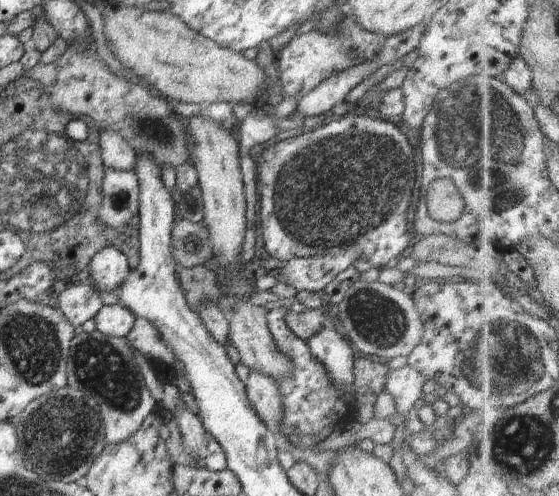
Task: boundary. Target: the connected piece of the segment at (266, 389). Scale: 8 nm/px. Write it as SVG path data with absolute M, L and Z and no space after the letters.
M250 370L248 380L246 380L245 388L250 400L250 404L254 406L254 410L260 420L264 424L274 424L280 429L282 424L282 396L278 390L278 385L274 378L258 372L258 370Z

